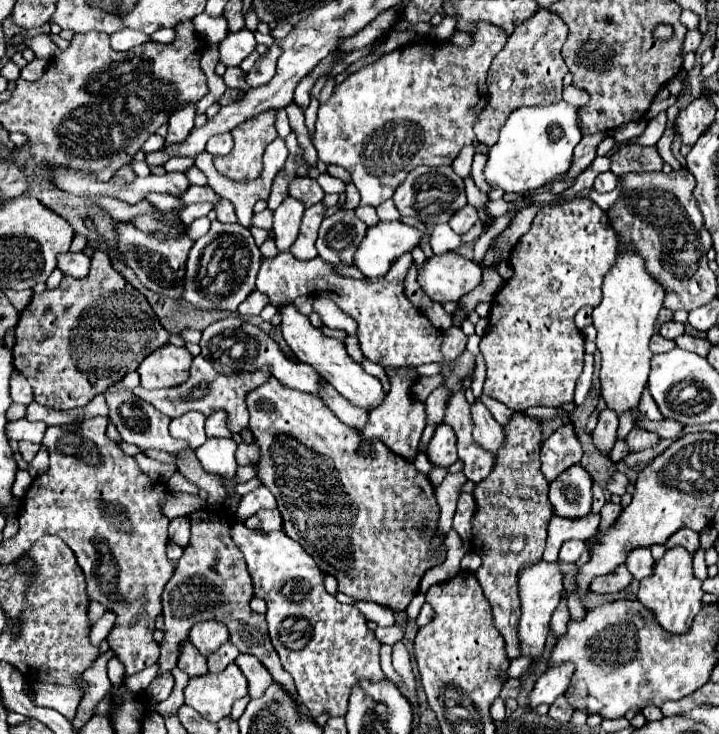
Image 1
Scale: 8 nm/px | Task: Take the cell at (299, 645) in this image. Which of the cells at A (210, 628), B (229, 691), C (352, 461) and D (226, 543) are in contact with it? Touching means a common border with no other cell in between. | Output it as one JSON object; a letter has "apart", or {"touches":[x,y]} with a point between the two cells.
{"A":"apart","B":"apart","C":{"touches":[304,549]},"D":{"touches":[279,657]}}

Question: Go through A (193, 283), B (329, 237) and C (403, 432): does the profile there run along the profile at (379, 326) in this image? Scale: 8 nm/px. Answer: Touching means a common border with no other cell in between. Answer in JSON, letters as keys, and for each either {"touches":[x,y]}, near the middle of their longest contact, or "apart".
{"A":{"touches":[258,272]},"B":{"touches":[324,260]},"C":{"touches":[393,367]}}

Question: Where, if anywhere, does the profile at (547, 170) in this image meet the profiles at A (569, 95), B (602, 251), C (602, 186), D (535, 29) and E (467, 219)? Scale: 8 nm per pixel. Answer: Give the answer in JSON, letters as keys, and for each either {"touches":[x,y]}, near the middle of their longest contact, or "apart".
{"A":{"touches":[570,103]},"B":"apart","C":"apart","D":{"touches":[514,111]},"E":"apart"}

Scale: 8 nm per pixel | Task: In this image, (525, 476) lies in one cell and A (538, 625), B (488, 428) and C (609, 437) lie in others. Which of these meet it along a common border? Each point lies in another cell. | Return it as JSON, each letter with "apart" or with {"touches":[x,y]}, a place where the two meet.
{"A":{"touches":[519,603]},"B":{"touches":[505,440]},"C":"apart"}

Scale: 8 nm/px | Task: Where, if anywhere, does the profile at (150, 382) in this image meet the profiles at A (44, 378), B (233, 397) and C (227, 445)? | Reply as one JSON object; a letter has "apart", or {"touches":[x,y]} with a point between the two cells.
{"A":{"touches":[150,353]},"B":{"touches":[170,386]},"C":"apart"}

